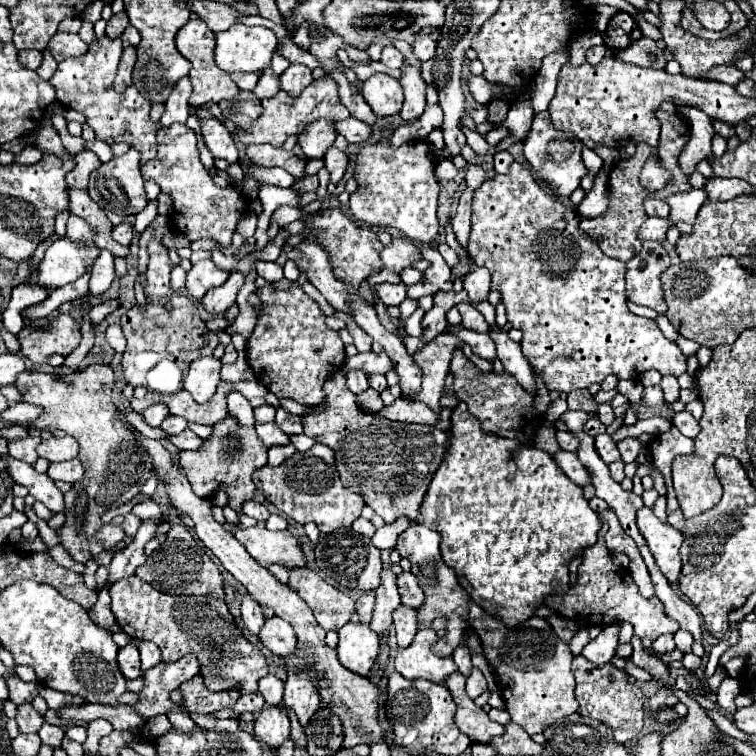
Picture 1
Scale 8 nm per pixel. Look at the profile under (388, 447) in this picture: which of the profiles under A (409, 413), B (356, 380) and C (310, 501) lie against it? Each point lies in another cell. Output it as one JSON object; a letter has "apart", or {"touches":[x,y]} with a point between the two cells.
{"A":{"touches":[405,422]},"B":{"touches":[349,387]},"C":{"touches":[338,473]}}

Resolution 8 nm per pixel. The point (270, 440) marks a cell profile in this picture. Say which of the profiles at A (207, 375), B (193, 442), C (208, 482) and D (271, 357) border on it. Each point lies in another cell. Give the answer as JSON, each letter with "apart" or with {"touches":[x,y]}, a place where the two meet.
{"A":"apart","B":"apart","C":{"touches":[259,439]},"D":"apart"}

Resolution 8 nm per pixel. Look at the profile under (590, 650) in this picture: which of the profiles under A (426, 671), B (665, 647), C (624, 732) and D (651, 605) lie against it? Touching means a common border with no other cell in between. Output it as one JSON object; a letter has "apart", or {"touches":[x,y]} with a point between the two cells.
{"A":"apart","B":"apart","C":{"touches":[592,663]},"D":{"touches":[611,624]}}

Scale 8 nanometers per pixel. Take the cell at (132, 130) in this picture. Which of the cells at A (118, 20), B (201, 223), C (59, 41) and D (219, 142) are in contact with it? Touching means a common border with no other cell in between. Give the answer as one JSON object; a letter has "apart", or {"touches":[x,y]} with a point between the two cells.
{"A":{"touches":[112,38]},"B":{"touches":[156,147]},"C":{"touches":[76,57]},"D":"apart"}

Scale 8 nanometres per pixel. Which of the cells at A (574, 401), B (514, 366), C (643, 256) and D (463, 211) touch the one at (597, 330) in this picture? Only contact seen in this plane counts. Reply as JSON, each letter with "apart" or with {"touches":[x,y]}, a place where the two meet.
{"A":{"touches":[578,389]},"B":{"touches":[525,357]},"C":{"touches":[624,281]},"D":{"touches":[470,219]}}

